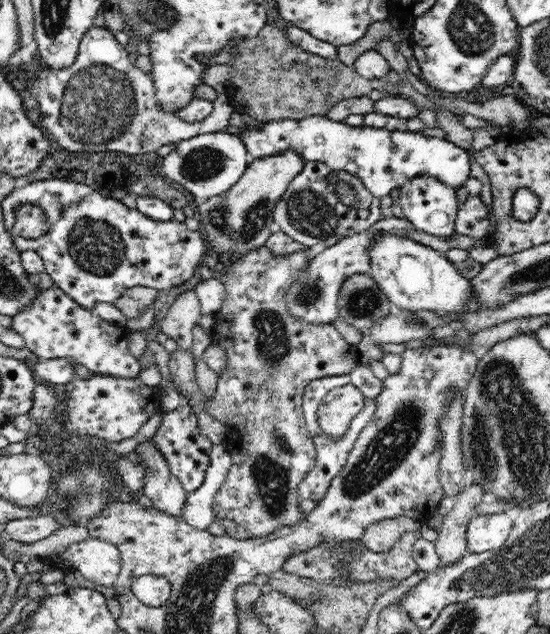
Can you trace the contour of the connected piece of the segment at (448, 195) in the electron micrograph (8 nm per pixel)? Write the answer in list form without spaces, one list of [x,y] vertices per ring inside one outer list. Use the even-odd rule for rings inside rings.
[[[417,176],[407,179],[400,187],[399,196],[404,217],[415,226],[415,229],[433,236],[445,237],[459,234],[456,233],[454,226],[459,209],[456,190],[447,187],[446,183],[439,181],[436,177]]]

